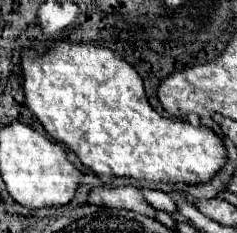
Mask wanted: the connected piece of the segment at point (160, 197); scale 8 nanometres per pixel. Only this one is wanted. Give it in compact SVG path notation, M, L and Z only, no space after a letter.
M142 189L142 195L150 201L150 205L154 205L154 209L166 211L168 215L176 213L176 201L170 195L166 195L162 191L150 191L150 189Z

